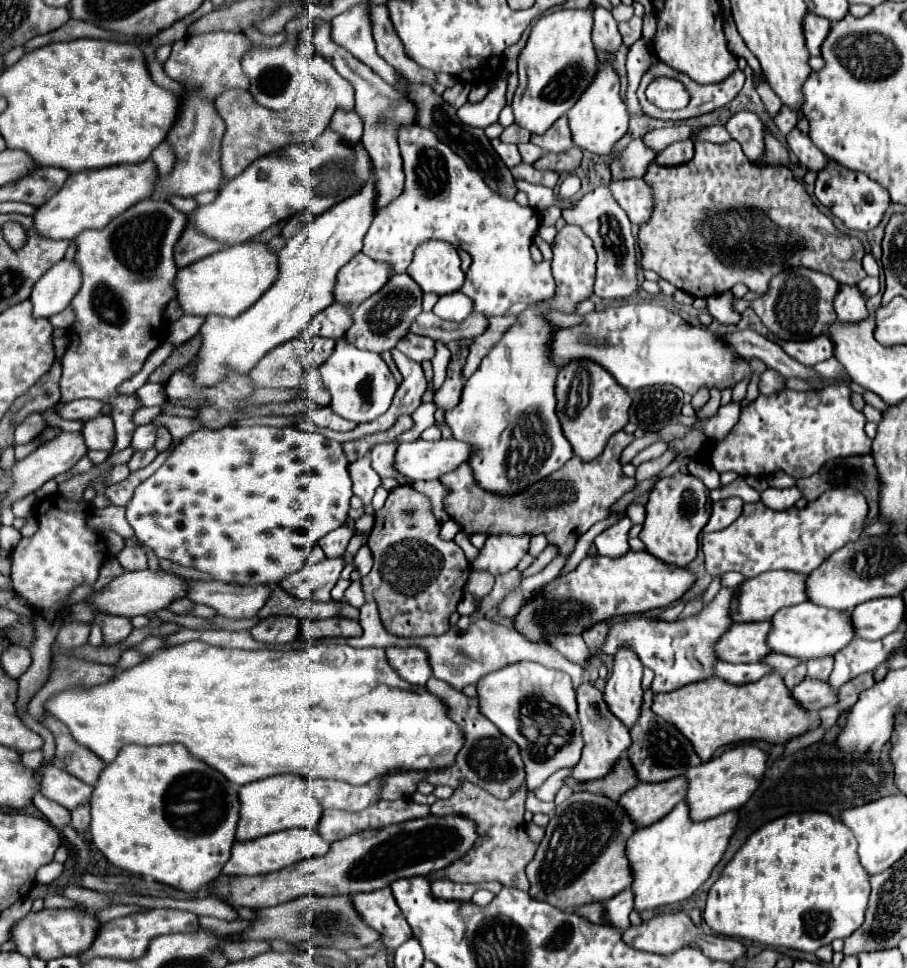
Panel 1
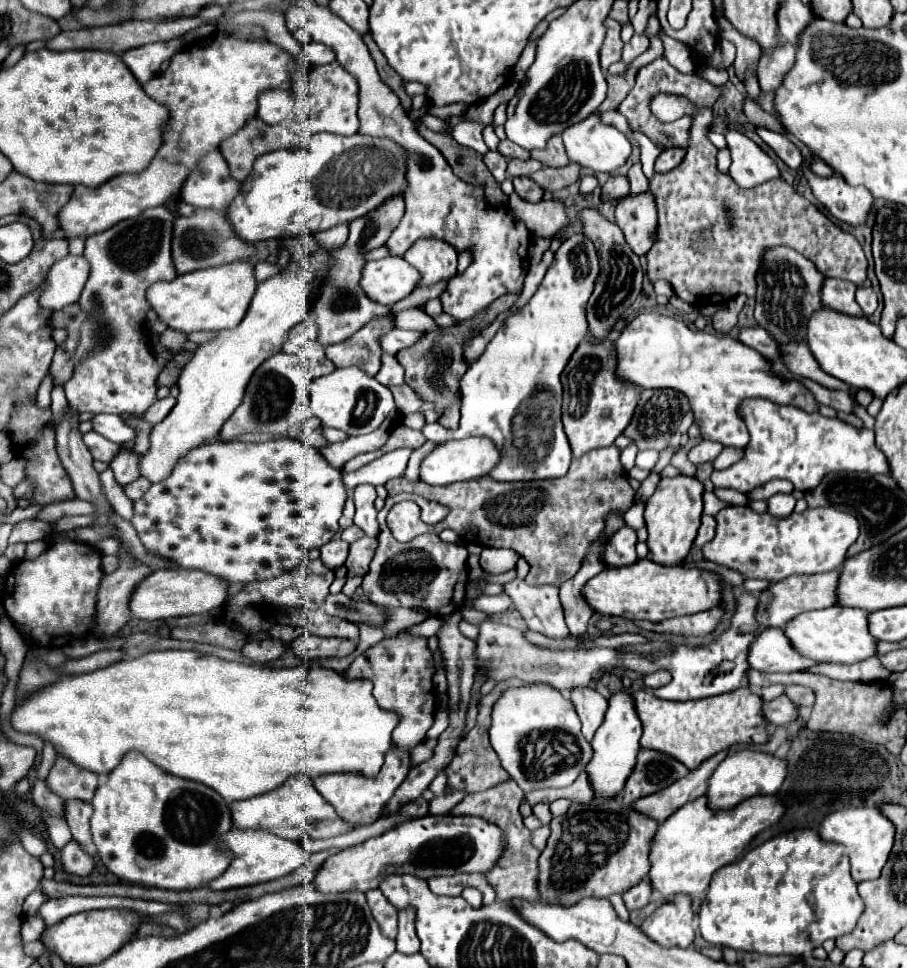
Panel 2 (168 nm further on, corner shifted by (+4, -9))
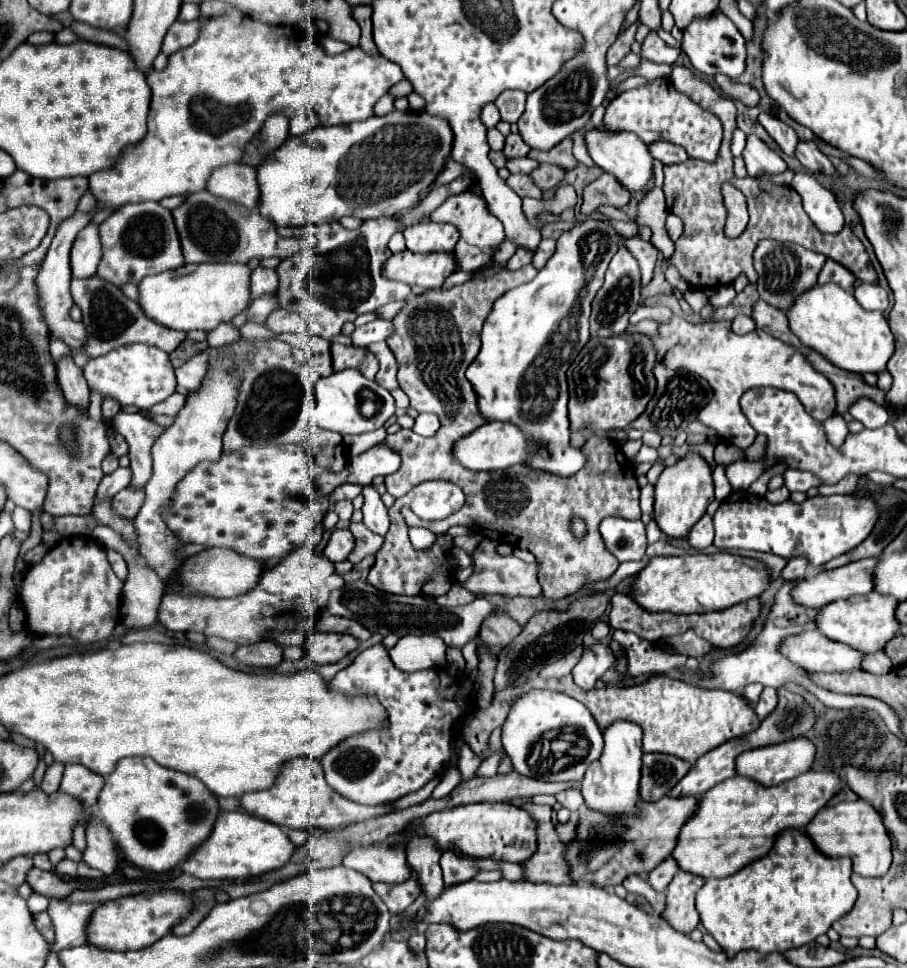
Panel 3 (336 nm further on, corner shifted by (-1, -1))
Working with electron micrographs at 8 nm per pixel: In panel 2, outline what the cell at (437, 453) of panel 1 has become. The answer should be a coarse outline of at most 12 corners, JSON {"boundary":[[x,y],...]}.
{"boundary":[[483,436],[449,440],[421,464],[433,486],[487,476],[501,460]]}

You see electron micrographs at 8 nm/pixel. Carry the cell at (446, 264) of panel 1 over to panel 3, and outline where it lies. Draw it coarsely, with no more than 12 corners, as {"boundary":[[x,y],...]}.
{"boundary":[[418,222],[404,228],[412,252],[448,252],[460,232],[452,224]]}

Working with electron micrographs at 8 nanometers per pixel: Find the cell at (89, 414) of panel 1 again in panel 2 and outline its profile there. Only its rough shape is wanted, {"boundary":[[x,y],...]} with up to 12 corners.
{"boundary":[[97,414],[93,430],[107,440],[129,446],[135,430],[121,418]]}

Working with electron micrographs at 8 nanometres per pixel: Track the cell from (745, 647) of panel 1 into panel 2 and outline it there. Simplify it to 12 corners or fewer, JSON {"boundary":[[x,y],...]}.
{"boundary":[[783,628],[751,644],[749,664],[763,672],[807,672],[801,656]]}

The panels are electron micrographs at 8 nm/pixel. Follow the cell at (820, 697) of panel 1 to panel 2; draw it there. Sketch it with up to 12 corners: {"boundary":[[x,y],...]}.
{"boundary":[[787,696],[763,704],[763,716],[773,726],[797,720],[799,710]]}

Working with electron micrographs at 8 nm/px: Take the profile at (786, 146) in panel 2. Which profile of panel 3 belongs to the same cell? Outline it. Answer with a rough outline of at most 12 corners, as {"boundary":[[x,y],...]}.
{"boundary":[[772,114],[758,122],[786,156],[794,156],[798,136]]}

